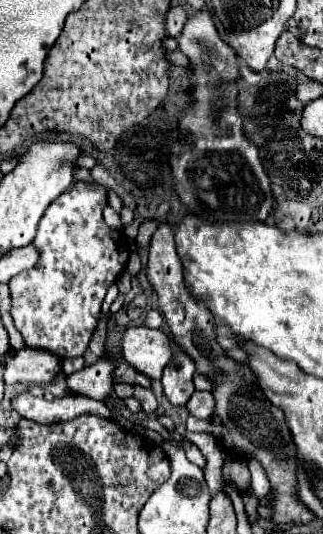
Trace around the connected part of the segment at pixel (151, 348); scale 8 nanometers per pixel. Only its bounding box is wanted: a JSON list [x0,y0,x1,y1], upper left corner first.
[120,325,172,379]

